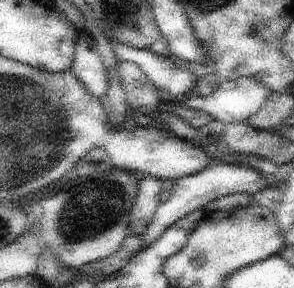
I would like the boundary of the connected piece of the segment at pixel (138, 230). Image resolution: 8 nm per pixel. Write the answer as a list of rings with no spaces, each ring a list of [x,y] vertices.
[[[150,175],[141,176],[140,181],[138,195],[130,211],[130,229],[133,235],[144,234],[163,204],[160,200],[163,181]]]

